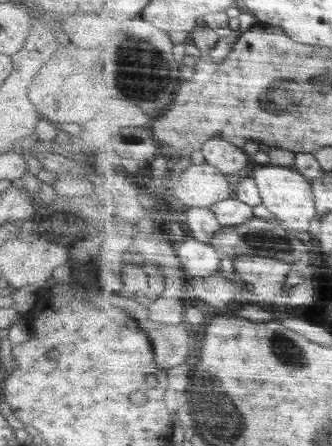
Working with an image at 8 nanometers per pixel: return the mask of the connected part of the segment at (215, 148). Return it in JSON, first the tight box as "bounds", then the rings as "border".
{"bounds":[202,139,252,174],"border":[[[210,139],[202,148],[202,153],[207,162],[219,167],[226,174],[235,174],[241,169],[247,169],[249,159],[252,158],[241,147],[229,143],[227,139]]]}

